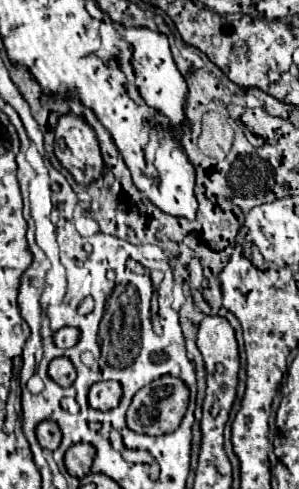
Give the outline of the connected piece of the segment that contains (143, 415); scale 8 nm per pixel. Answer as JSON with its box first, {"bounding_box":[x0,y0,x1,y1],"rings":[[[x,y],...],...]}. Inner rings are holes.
{"bounding_box":[126,376,188,436],"rings":[[[162,376],[136,392],[126,412],[126,426],[138,434],[148,434],[148,436],[174,432],[180,426],[186,408],[188,408],[188,388],[184,386],[184,382],[174,376]]]}

